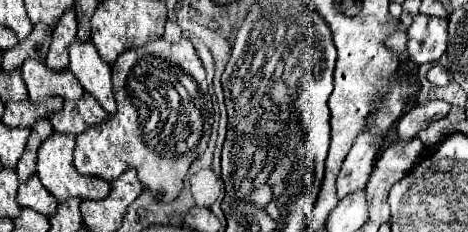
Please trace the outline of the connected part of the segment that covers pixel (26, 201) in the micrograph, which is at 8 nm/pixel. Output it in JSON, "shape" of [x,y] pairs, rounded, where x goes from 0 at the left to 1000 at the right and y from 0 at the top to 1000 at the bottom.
{"shape":[[[66,759],[53,793],[41,802],[36,871],[45,897],[66,897],[96,931],[113,931],[122,905],[122,862],[113,853],[109,828],[96,819],[96,802],[83,784],[79,759]]]}

